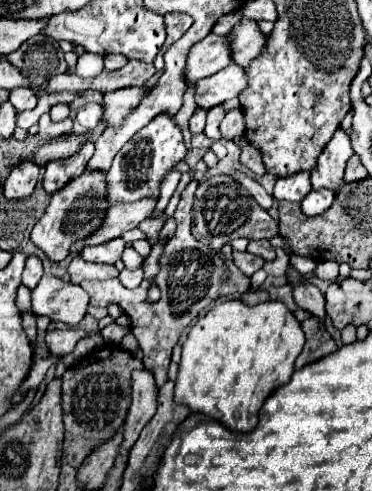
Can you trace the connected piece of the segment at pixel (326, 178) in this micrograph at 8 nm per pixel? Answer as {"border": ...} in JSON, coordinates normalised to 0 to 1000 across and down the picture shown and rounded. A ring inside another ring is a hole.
{"border":[[[909,265],[898,281],[882,289],[882,301],[860,314],[849,350],[833,354],[839,383],[844,387],[882,383],[882,387],[909,391],[909,383],[919,379],[925,338],[946,314],[952,305],[941,297],[941,277],[925,265]]]}

